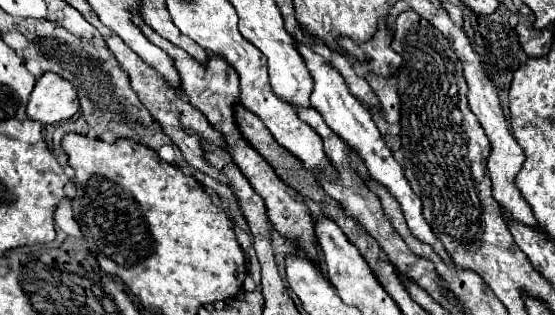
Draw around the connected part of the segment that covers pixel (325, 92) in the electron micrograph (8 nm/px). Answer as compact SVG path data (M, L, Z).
M295 42L295 48L297 48L299 54L305 58L305 64L307 64L307 68L309 68L309 72L311 72L311 76L313 76L313 82L315 82L313 94L311 94L311 106L317 108L317 110L323 114L327 126L329 126L341 140L345 140L349 146L353 146L353 148L359 152L359 156L361 156L361 158L365 160L365 164L367 164L367 170L369 170L371 178L375 178L375 180L381 182L385 188L389 188L389 192L397 198L397 202L399 202L401 208L403 208L403 214L405 214L405 220L407 220L407 226L409 226L411 234L413 234L415 238L419 238L421 242L431 244L433 250L435 250L445 262L451 262L447 250L443 250L443 244L433 236L429 224L425 222L425 218L423 218L423 214L421 214L421 202L419 202L417 194L411 190L407 178L403 176L401 164L393 158L393 152L387 148L387 144L385 144L381 132L377 130L377 126L375 126L375 122L373 122L373 118L371 118L369 108L365 108L365 106L351 94L351 90L349 90L349 86L345 84L345 80L341 78L341 74L339 74L327 60L323 60L319 54L315 54L311 48L307 48L307 46L299 44L299 42Z

